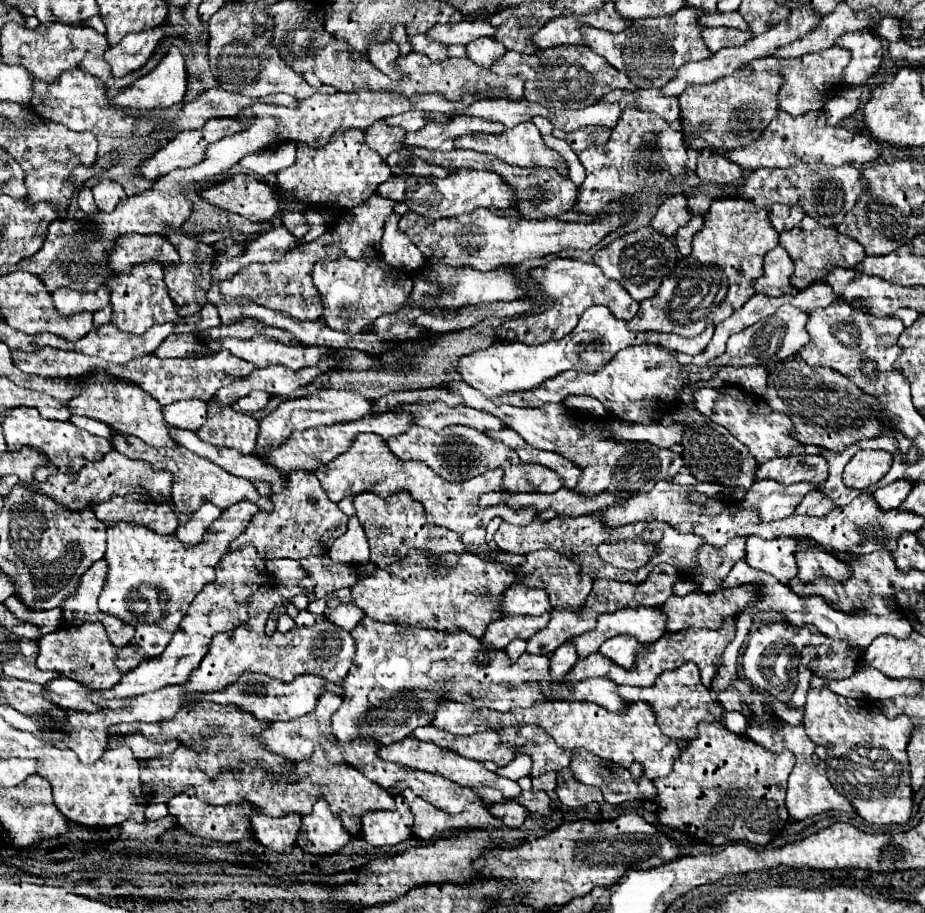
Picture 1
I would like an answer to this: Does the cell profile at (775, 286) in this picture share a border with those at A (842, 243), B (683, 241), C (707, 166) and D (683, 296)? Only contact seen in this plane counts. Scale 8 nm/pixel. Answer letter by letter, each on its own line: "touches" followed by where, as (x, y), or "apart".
A: touches (791, 261)
B: apart
C: apart
D: touches (762, 268)

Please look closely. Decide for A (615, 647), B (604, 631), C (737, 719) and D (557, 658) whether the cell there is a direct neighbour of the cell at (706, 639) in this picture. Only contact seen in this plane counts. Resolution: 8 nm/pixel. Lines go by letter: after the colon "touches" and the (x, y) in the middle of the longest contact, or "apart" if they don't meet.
A: touches (617, 663)
B: touches (657, 640)
C: apart
D: touches (570, 671)

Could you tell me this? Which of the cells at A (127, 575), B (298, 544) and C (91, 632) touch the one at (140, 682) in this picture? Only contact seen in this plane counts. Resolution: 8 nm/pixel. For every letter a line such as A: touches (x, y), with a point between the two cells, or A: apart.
A: touches (188, 607)
B: touches (257, 551)
C: touches (112, 687)

